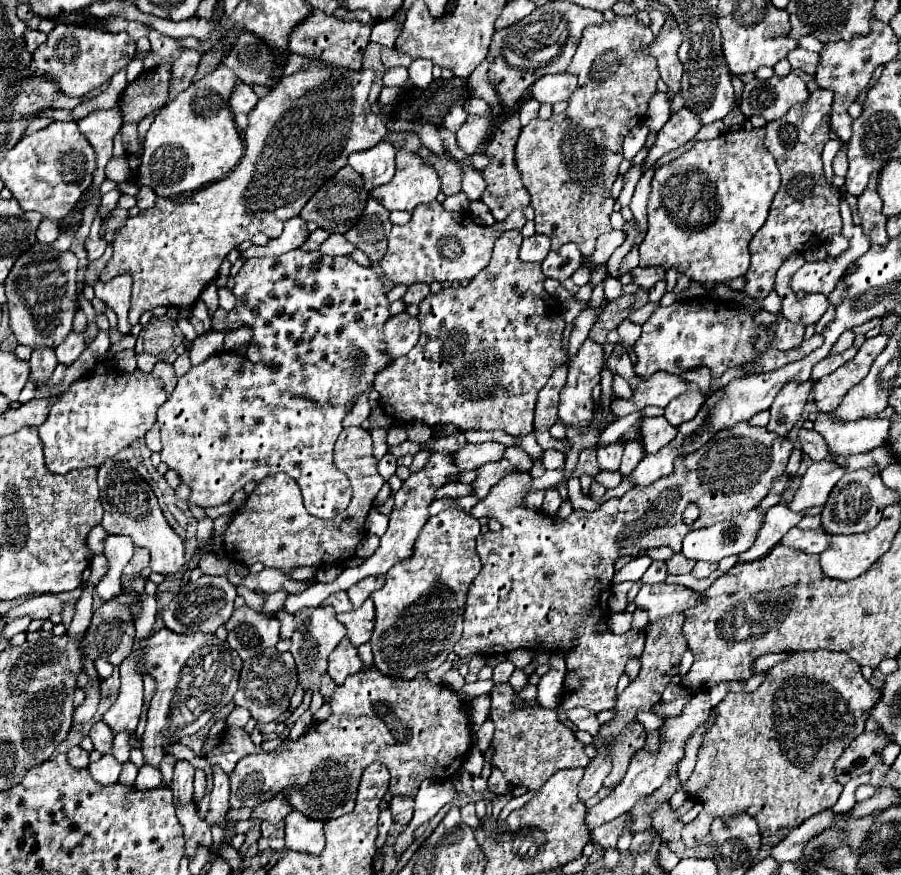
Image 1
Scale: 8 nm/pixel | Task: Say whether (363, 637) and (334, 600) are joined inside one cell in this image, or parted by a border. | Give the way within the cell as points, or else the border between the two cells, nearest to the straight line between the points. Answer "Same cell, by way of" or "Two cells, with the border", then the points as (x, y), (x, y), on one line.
Two cells, with the border (336, 614), (342, 612), (349, 612), (354, 608)

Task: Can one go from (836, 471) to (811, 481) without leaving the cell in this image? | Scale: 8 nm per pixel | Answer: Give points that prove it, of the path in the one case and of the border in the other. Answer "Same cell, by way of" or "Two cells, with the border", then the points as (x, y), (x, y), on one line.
Same cell, by way of (824, 479)

